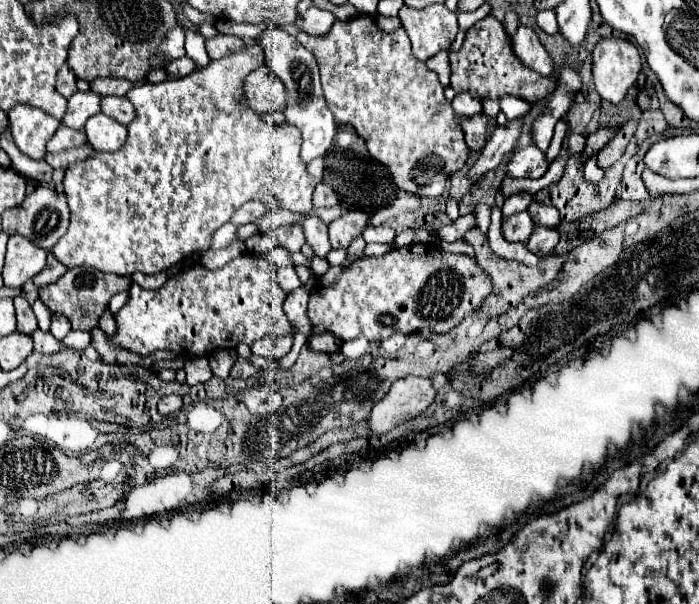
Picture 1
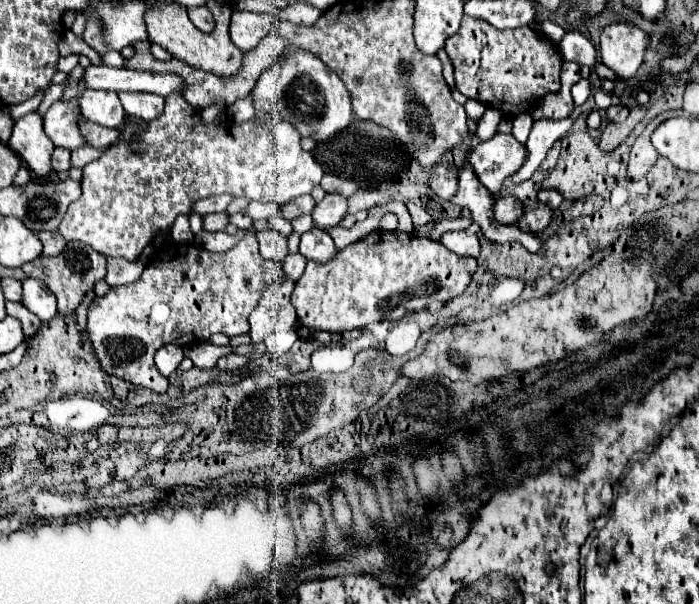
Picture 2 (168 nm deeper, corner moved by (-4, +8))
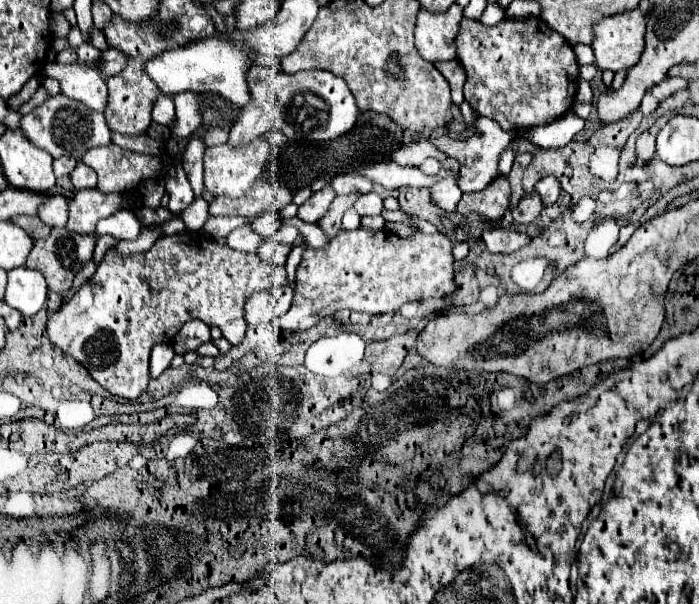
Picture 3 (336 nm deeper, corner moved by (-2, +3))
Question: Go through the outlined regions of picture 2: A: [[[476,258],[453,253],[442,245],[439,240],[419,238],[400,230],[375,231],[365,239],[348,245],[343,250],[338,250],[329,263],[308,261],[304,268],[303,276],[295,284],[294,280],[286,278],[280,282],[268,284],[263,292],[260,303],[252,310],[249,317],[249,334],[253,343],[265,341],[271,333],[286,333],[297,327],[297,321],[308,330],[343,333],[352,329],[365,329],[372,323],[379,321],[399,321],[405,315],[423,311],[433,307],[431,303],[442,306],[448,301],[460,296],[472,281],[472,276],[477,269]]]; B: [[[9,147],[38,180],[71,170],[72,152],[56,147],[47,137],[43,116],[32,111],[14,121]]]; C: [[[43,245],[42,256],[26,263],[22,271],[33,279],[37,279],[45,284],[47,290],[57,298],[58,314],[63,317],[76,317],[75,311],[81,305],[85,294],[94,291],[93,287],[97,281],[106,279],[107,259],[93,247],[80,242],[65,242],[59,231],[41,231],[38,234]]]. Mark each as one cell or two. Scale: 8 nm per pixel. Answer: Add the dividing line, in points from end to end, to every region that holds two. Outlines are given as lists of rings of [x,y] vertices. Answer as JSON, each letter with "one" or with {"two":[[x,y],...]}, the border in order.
{"A":{"two":[[296,284],[291,293],[290,302],[299,320]]},"B":{"two":[[56,148],[50,156],[53,174]]},"C":{"two":[[67,242],[60,254],[50,257],[41,256]]}}

